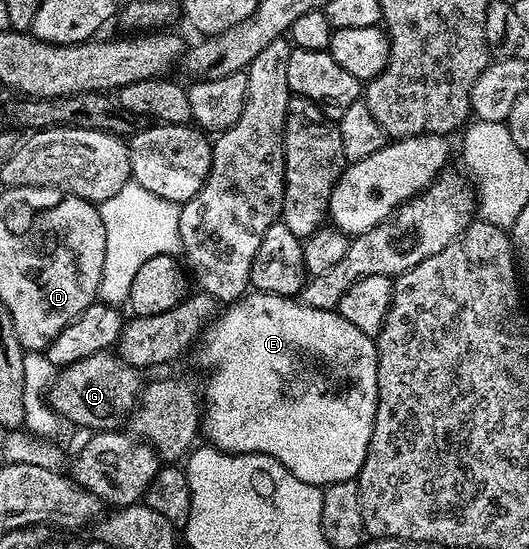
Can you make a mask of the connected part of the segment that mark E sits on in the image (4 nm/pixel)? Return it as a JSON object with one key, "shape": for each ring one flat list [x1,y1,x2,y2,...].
{"shape":[[248,293,242,299,230,304,227,311,211,320,207,324,197,343,199,363,208,367,211,372,207,375,207,388,201,391,201,431,208,435,210,442,228,455,271,455,289,473,293,473,301,481,320,489,337,481,349,481,359,474,361,465,367,456,369,441,373,433,373,421,379,394,377,393,377,349,375,339,361,333,341,317,338,310,322,311,311,307,295,297,285,295,265,295,262,293]]}

